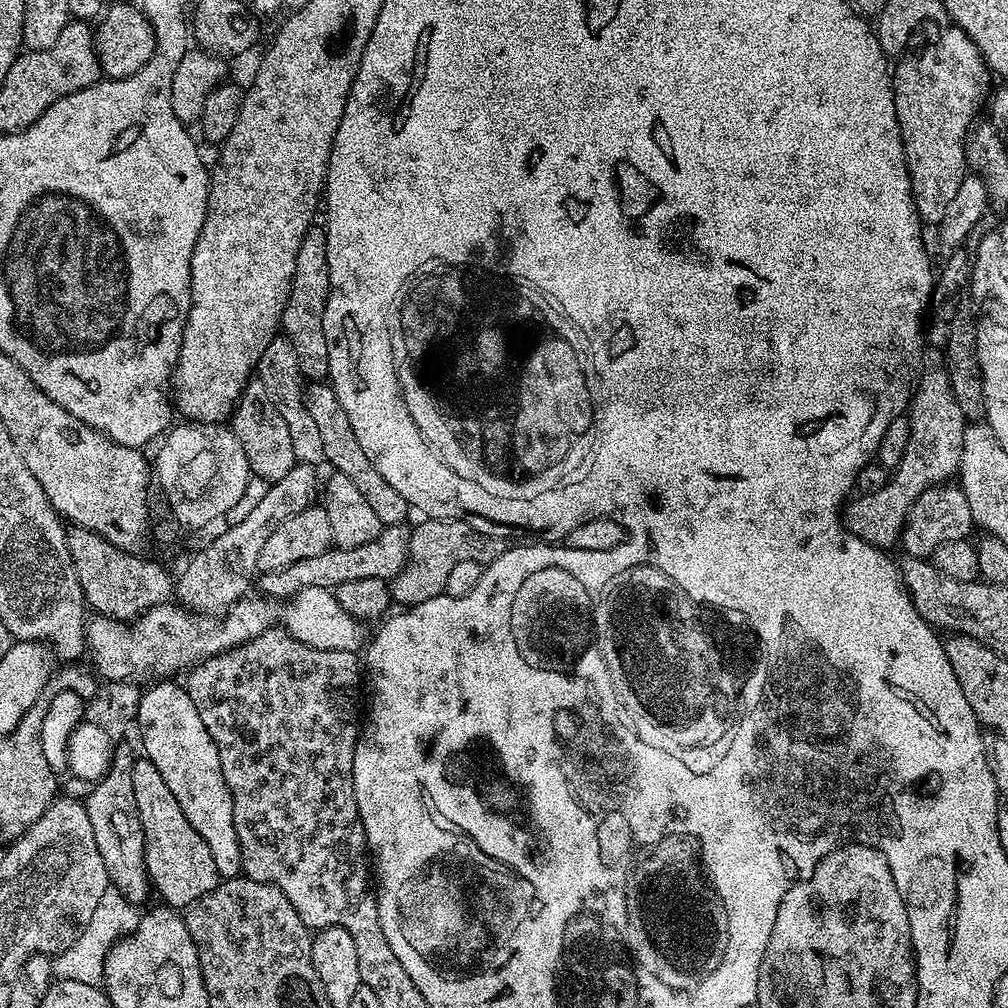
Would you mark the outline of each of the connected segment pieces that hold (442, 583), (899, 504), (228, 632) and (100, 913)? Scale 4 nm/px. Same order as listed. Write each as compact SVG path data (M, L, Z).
M424 518L420 525L412 528L408 561L404 568L392 581L390 591L392 599L400 606L421 604L435 596L445 594L446 578L450 578L450 570L458 566L458 562L478 562L489 565L504 553L506 544L488 532L479 532L471 528L467 519L462 520L434 520Z
M943 359L928 360L924 373L919 373L907 409L910 426L910 442L902 462L891 469L886 486L882 490L865 491L847 501L842 512L844 527L858 538L876 545L881 550L891 549L891 544L901 539L909 511L921 494L930 487L951 481L957 475L962 458L962 434L966 419L947 378Z
M241 598L236 603L231 604L224 609L222 615L217 618L212 614L199 614L190 612L183 606L177 606L169 602L154 606L148 613L135 622L128 623L123 620L115 620L111 616L101 614L93 615L86 624L86 648L96 659L95 671L101 677L105 676L108 682L132 682L137 678L135 676L156 676L152 678L172 678L175 672L183 673L191 669L202 660L209 660L211 656L222 654L231 648L242 646L254 638L258 638L263 632L269 631L277 623L278 608L276 608L271 599L259 598L260 600L248 600Z
M108 887L106 894L102 894L102 899L98 901L98 910L94 910L90 922L84 927L79 938L65 952L55 953L52 962L53 977L56 980L99 985L104 978L104 963L108 952L116 945L117 940L134 931L140 917L137 905L127 900L119 889Z

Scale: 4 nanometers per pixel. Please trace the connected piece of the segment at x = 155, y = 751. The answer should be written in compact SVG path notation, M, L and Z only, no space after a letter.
M176 682L153 683L156 685L140 697L135 723L140 724L140 736L144 739L143 755L154 762L154 766L158 766L162 782L166 782L174 798L178 798L178 806L182 806L182 814L186 814L186 822L190 822L190 826L194 826L194 830L202 834L202 842L210 846L210 852L214 854L214 864L218 866L218 874L225 880L233 880L242 872L242 850L238 830L234 828L234 802L222 774L220 748L210 734L206 722L202 722L202 714L198 712L198 706L194 706L187 687L180 685L179 688L172 683Z

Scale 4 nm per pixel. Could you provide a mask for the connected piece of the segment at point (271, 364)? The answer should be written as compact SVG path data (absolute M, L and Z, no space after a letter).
M287 338L269 339L266 350L260 352L260 361L254 372L262 382L262 386L266 386L266 391L270 394L278 414L282 414L286 426L290 426L290 439L297 461L302 464L319 465L324 460L322 434L318 434L318 425L314 422L314 418L310 418L310 410L306 410L304 401L306 381L304 375L300 373L298 356L294 354L292 343Z

